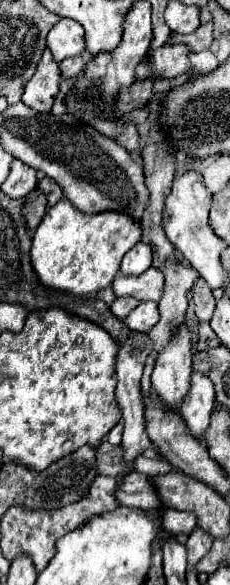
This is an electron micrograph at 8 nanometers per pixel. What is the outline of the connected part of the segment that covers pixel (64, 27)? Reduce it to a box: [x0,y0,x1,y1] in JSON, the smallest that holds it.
[48,18,86,62]

